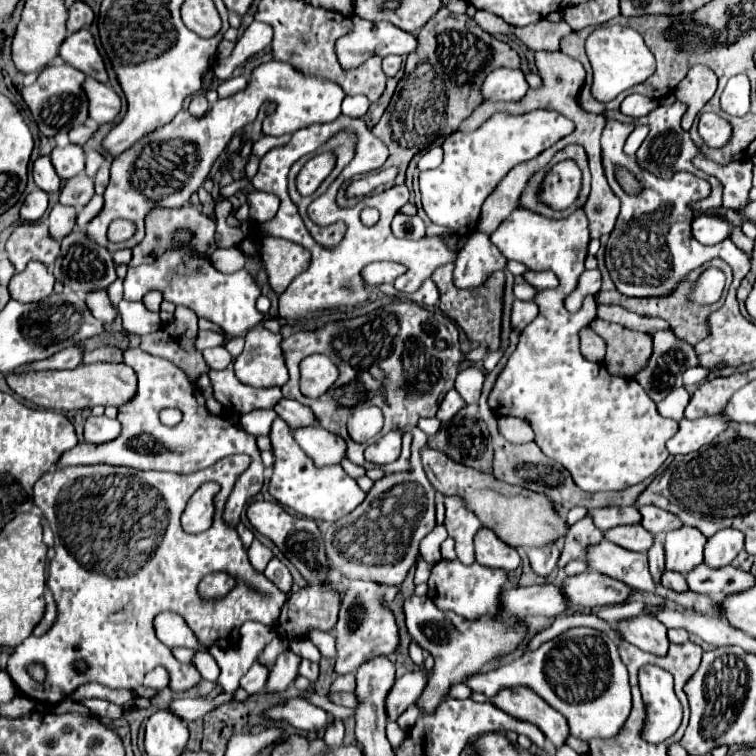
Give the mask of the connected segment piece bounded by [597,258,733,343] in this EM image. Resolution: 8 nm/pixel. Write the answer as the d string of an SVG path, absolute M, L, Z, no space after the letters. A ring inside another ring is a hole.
M716 258L693 270L685 280L679 283L677 289L675 289L669 297L659 297L659 299L635 299L635 297L625 297L625 295L621 295L619 291L599 291L599 293L597 293L597 301L599 301L601 305L621 305L621 307L625 307L627 311L637 313L637 315L641 315L641 317L661 317L661 319L665 319L665 321L669 323L669 327L673 329L673 333L675 333L675 337L677 337L679 341L697 343L697 341L701 341L701 339L705 337L705 333L707 333L705 321L707 321L709 313L713 313L715 309L719 309L719 307L724 304L732 279L733 274L731 267L725 261ZM710 266L721 269L726 275L726 286L722 296L715 305L694 305L688 299L694 287L694 282L700 274Z

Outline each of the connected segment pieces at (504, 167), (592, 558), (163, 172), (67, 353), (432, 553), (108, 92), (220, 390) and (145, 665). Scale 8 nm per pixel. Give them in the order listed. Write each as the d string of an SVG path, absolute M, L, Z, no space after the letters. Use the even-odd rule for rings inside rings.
M535 109L521 115L499 111L469 135L461 131L451 133L443 143L443 163L437 169L419 175L421 201L427 217L455 235L469 235L477 229L481 205L499 185L499 179L503 179L515 165L537 157L573 131L573 121L561 113Z
M601 541L599 545L587 547L585 563L591 571L605 573L607 577L623 581L633 589L651 591L661 597L667 595L667 591L669 591L651 577L649 565L647 565L647 555L627 551L609 541Z
M269 61L259 65L245 91L239 91L227 99L217 99L207 115L193 117L189 111L181 111L175 119L179 119L179 137L169 141L155 141L151 135L139 139L131 149L113 159L111 165L111 181L105 189L105 205L101 213L89 223L87 237L105 247L109 253L119 249L133 249L145 237L145 217L155 207L183 207L189 197L201 187L205 177L211 171L215 159L225 151L231 137L241 131L247 123L257 117L259 107L265 99L277 103L277 115L283 115L285 127L289 133L303 129L313 123L329 123L341 115L341 101L345 99L345 91L339 83L321 79L321 77L305 77L299 69L283 61ZM113 219L131 219L137 223L137 235L133 241L125 241L125 245L113 245L107 239L107 227Z
M69 347L63 351L57 351L55 355L43 359L43 361L35 361L31 365L31 369L73 369L77 365L81 365L81 357L83 357L83 349L81 347Z
M437 525L437 527L421 541L421 549L419 549L421 557L423 557L425 561L429 561L431 565L435 565L435 563L441 559L439 547L441 547L441 543L443 543L445 539L447 539L447 529L445 529L443 525Z
M87 77L81 87L89 99L89 119L97 123L109 123L117 117L121 109L121 99L111 87L99 83L93 77Z
M231 369L209 371L213 397L229 411L229 413L251 413L255 409L273 409L281 399L279 387L251 387L237 381Z
M231 455L217 461L213 467L177 475L177 473L161 473L161 471L137 471L129 467L113 467L113 465L87 465L87 467L65 467L57 471L45 473L33 487L33 501L43 511L53 535L55 535L55 557L48 565L47 587L57 605L57 619L53 627L41 637L27 637L19 647L15 647L13 655L7 663L7 673L21 693L27 697L57 705L65 697L69 697L77 687L85 683L101 683L109 689L137 689L143 683L145 673L163 665L169 669L173 691L185 691L195 687L201 681L199 671L191 663L181 663L171 655L171 649L163 645L155 635L155 617L163 611L179 613L197 639L205 647L229 649L239 645L239 629L245 621L259 621L263 625L275 625L281 607L287 597L281 593L265 575L253 571L247 561L247 551L241 545L241 539L235 529L227 527L223 521L225 501L237 483L237 479L251 465L249 455ZM205 481L219 481L221 491L214 500L215 519L205 533L191 535L181 529L181 513L185 509L187 499L195 489ZM225 571L237 579L237 587L221 601L207 603L197 595L199 581L209 573ZM85 659L89 663L87 673L77 673L73 669L73 661ZM39 661L47 667L45 683L35 683L27 675L27 665Z

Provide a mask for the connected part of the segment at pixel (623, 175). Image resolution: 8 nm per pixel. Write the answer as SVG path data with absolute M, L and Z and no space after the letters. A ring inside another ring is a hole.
M619 167L617 171L615 171L615 177L617 177L617 181L619 181L619 185L625 189L625 193L629 193L629 195L635 195L635 193L639 193L641 191L641 185L639 185L639 181L627 171L627 169L623 169L623 167Z

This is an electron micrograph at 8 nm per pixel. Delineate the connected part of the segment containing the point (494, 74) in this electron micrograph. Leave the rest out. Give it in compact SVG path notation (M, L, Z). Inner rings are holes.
M507 67L491 71L481 85L481 97L487 103L497 103L497 101L515 103L521 101L527 91L529 85L525 81L525 75L519 69L507 69Z

